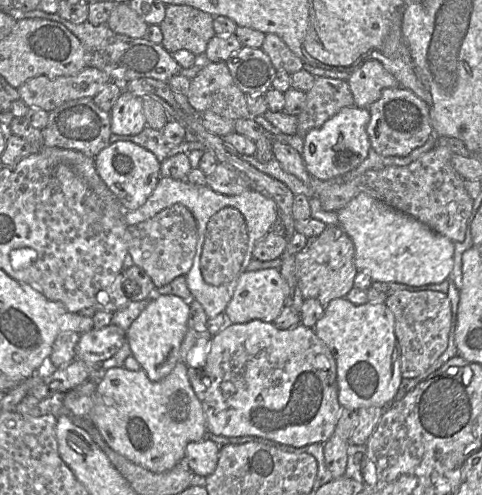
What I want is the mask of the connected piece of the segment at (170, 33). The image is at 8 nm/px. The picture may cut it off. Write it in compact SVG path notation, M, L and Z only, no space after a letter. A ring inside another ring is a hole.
M166 5L166 15L160 23L163 47L173 54L178 50L188 50L198 57L204 57L208 42L216 35L214 16L190 5Z

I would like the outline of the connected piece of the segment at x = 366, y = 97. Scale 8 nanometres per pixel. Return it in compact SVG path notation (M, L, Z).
M369 60L354 71L347 80L354 98L354 106L367 108L384 89L399 86L397 79L377 60Z

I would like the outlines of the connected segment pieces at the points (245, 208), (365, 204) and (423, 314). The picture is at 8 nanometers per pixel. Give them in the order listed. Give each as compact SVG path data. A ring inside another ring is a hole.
M161 177L146 202L137 210L125 213L127 225L134 225L154 217L163 209L182 204L197 221L198 241L193 265L186 274L191 298L204 308L208 318L224 313L240 275L253 258L253 249L279 217L274 200L249 189L240 195L227 196L213 191L207 185L194 186L187 180Z
M367 193L358 194L338 211L338 225L354 244L358 271L367 272L373 281L410 286L440 284L453 270L454 242Z
M400 290L389 295L385 305L395 318L395 335L401 351L401 376L415 378L426 371L447 348L452 322L451 301L447 294L439 291Z

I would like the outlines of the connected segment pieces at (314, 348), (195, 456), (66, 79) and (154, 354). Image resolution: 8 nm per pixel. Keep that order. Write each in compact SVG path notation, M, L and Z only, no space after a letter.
M257 319L241 324L227 323L221 331L213 335L205 360L197 361L196 366L191 364L187 366L187 373L191 386L204 410L207 431L212 434L225 437L258 436L295 448L325 443L334 434L341 412L341 405L338 401L336 362L329 348L318 338L314 330L301 323L288 330L278 329L273 322Z
M207 438L190 442L186 446L186 459L189 468L203 477L208 477L214 472L219 453L219 445Z
M88 66L72 76L33 77L18 91L20 99L28 107L51 112L68 101L93 98L110 81L110 76L104 71Z
M154 295L127 330L132 355L151 381L165 378L180 361L180 347L187 332L189 315L188 301L175 295Z

